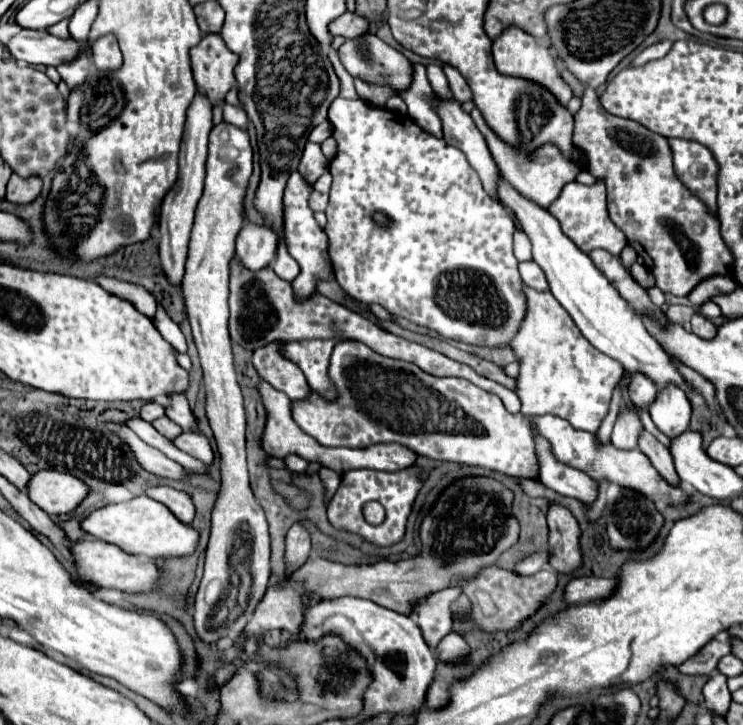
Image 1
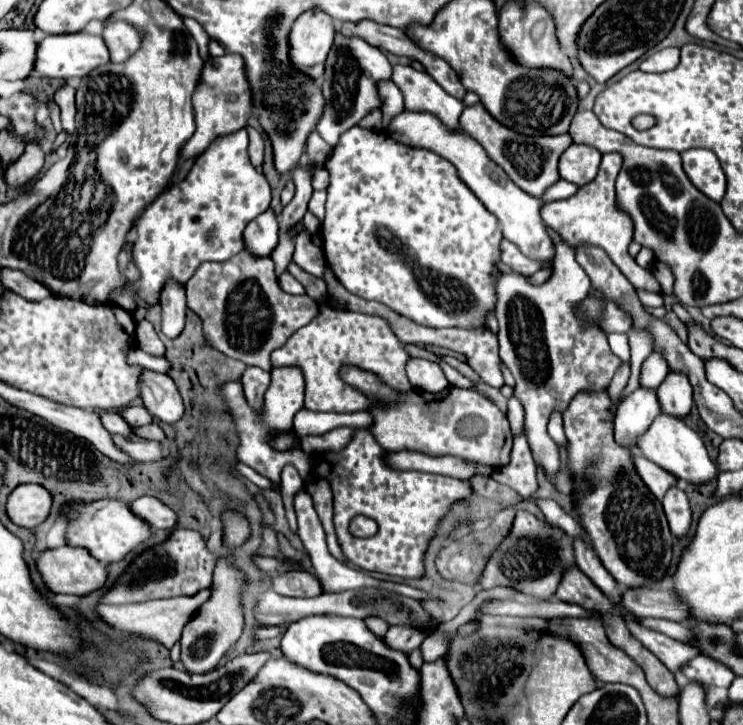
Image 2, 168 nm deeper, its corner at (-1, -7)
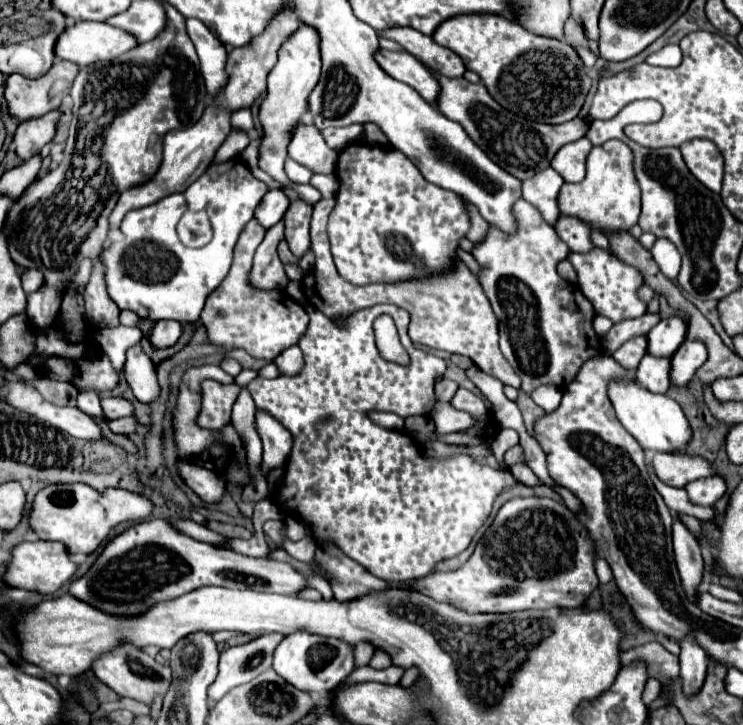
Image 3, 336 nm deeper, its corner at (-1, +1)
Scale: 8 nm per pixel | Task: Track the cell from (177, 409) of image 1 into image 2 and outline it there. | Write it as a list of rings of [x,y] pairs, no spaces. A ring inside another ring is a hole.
[[[146,370],[140,382],[140,398],[148,412],[166,424],[176,424],[184,416],[182,396],[174,380],[166,374]]]

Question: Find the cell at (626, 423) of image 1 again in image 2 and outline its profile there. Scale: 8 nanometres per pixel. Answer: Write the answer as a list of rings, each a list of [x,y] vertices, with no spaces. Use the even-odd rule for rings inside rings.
[[[638,388],[628,394],[620,406],[614,420],[614,438],[620,446],[638,450],[638,436],[642,436],[654,418],[660,414],[660,404],[656,392]]]

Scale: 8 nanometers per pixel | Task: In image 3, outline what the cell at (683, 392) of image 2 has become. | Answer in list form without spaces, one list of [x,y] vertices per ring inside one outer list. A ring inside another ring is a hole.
[[[686,338],[672,356],[672,384],[684,386],[692,380],[696,370],[706,362],[708,352],[704,342]]]

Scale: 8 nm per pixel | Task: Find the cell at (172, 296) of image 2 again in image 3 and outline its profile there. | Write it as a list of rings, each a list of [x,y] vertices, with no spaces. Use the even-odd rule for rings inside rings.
[[[160,320],[156,322],[152,334],[148,336],[150,344],[154,350],[162,350],[162,348],[170,348],[176,344],[176,340],[180,338],[182,334],[182,328],[180,328],[180,322],[176,320]]]

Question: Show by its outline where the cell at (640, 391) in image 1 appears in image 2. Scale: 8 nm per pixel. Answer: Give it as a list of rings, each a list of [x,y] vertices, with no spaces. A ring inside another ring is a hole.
[[[652,352],[642,364],[640,386],[646,390],[656,390],[660,382],[666,378],[666,374],[668,374],[668,368],[664,364],[664,358],[658,352]]]

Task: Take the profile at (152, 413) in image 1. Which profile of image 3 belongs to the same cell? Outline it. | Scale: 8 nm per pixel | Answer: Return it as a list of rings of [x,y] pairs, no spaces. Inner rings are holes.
[[[102,398],[102,412],[106,420],[122,418],[122,416],[132,416],[132,404],[124,398]]]

